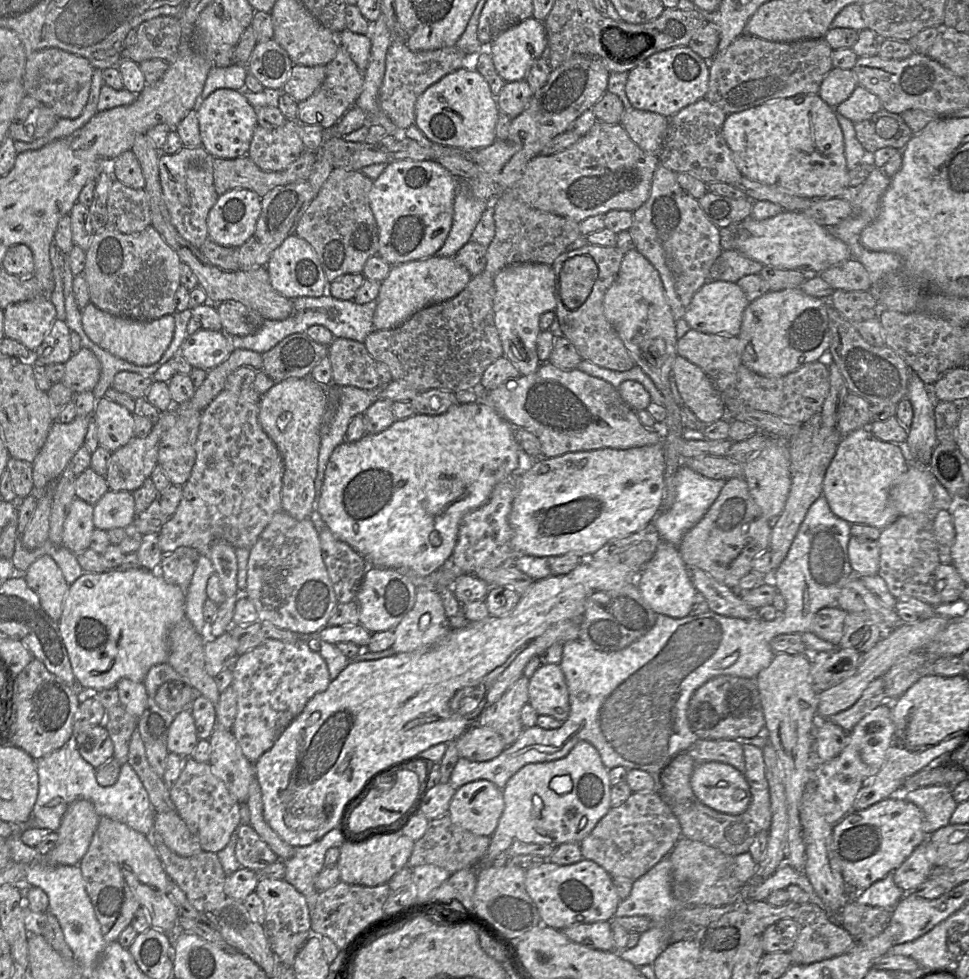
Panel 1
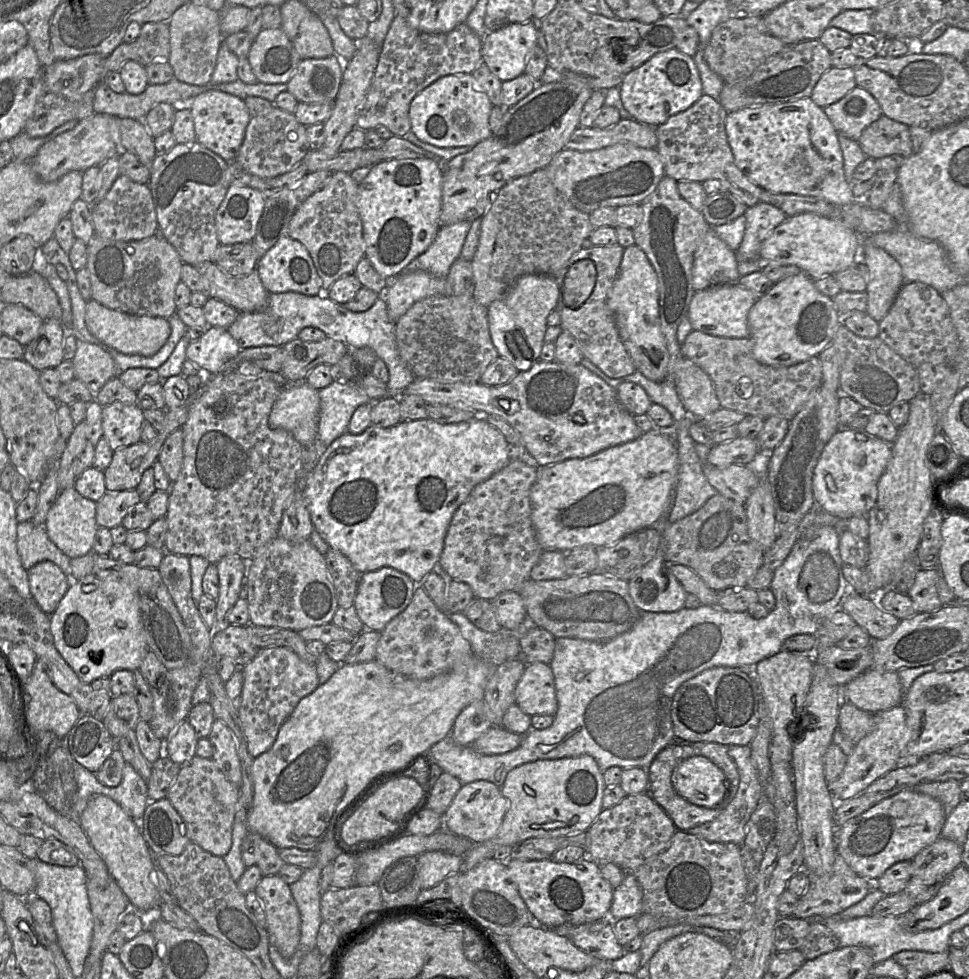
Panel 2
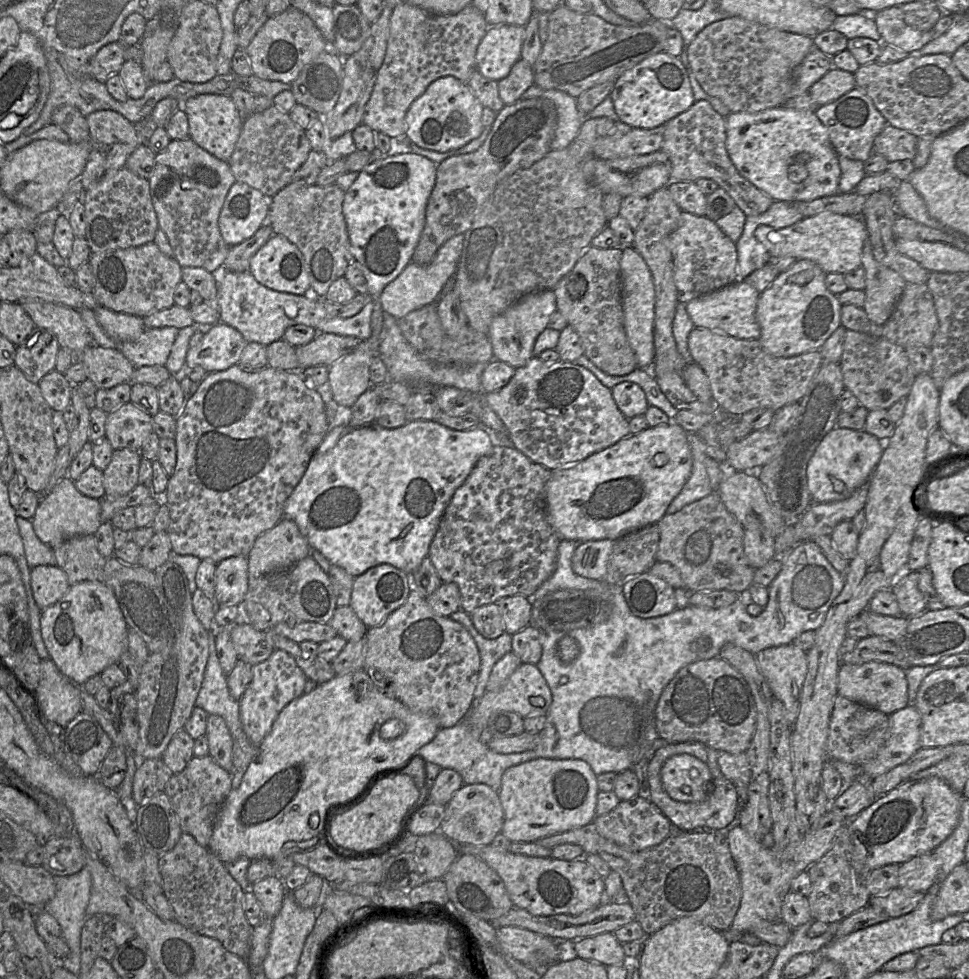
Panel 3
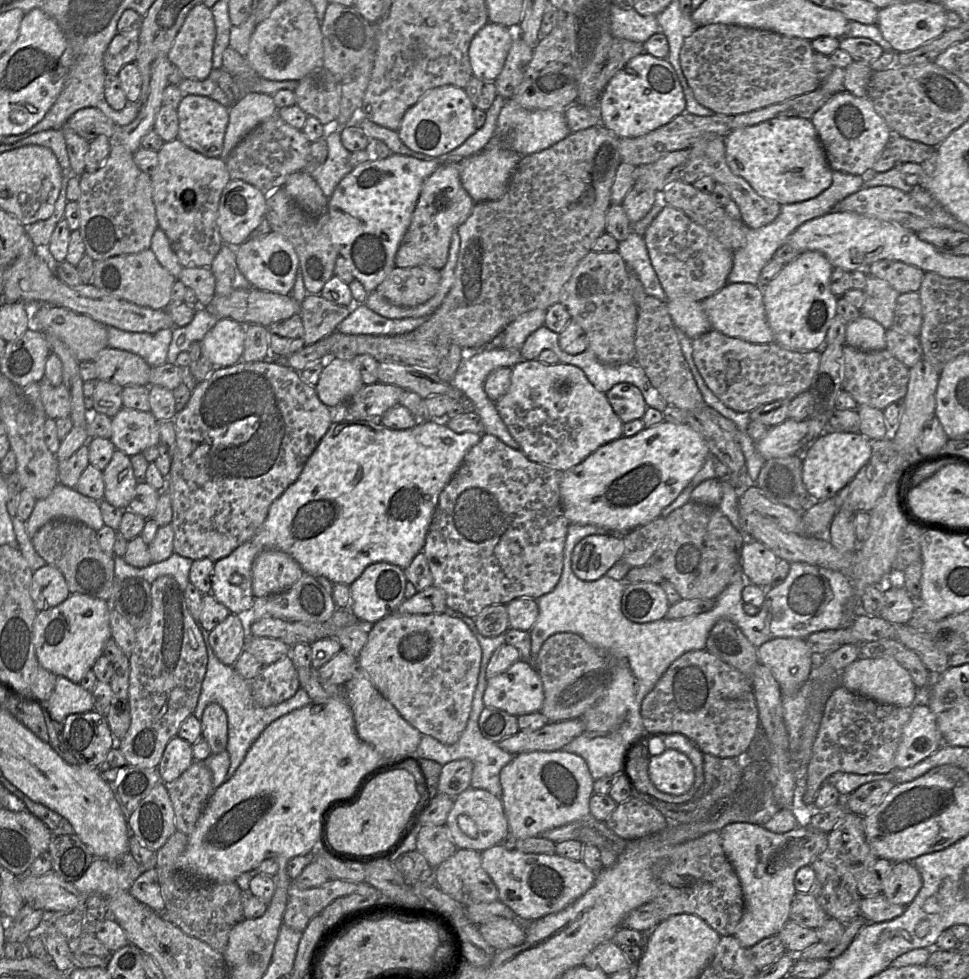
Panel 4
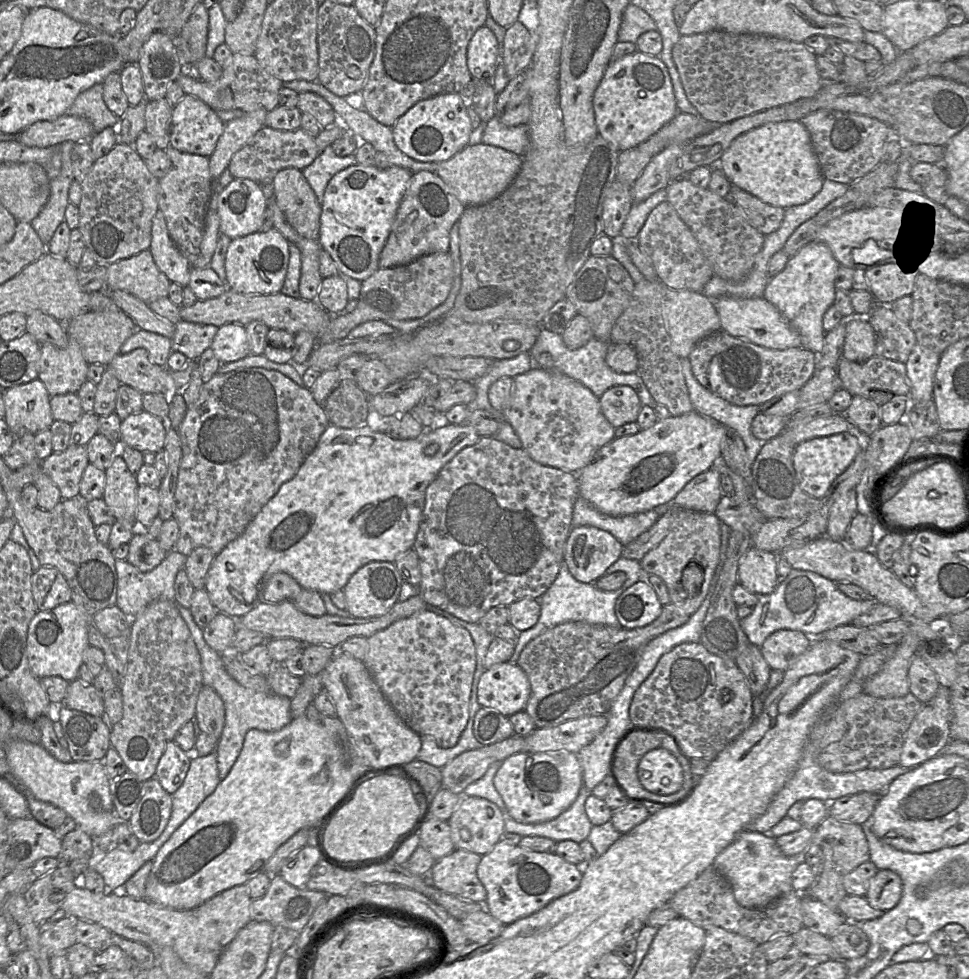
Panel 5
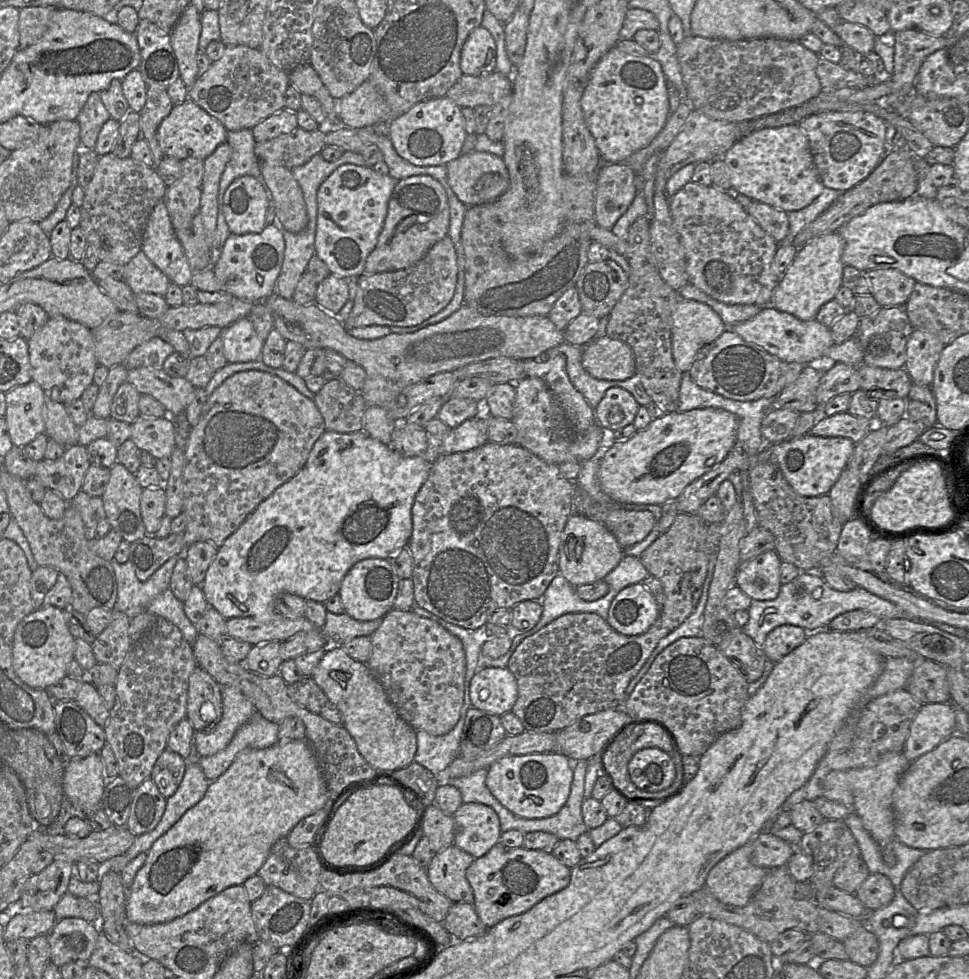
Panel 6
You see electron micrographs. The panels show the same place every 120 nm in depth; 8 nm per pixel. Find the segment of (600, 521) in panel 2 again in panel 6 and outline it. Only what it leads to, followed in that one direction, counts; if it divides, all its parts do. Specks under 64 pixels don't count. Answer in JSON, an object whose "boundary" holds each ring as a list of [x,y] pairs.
{"boundary":[[[697,408],[686,412],[671,412],[664,416],[652,419],[649,425],[643,430],[637,430],[629,439],[615,441],[610,448],[604,449],[598,456],[600,456],[599,465],[599,483],[602,491],[617,502],[621,503],[636,503],[636,504],[655,504],[662,505],[666,502],[674,502],[683,490],[693,481],[704,475],[705,473],[714,469],[720,464],[728,455],[729,451],[737,443],[737,431],[739,427],[738,417],[724,409],[720,408]]]}

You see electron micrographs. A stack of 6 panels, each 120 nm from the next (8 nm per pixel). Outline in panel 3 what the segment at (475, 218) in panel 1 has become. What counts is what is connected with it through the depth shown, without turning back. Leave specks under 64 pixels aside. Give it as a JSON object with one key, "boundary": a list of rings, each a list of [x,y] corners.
{"boundary":[[[464,233],[457,234],[448,239],[438,249],[430,264],[418,265],[410,262],[404,270],[382,290],[379,298],[382,309],[399,319],[413,310],[432,303],[449,278],[456,273],[463,242]]]}

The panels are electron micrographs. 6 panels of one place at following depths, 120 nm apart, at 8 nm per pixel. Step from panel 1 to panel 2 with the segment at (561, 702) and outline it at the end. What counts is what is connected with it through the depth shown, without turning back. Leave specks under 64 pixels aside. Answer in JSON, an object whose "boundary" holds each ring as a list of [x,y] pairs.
{"boundary":[[[526,664],[515,688],[515,704],[529,716],[555,715],[558,703],[549,664]]]}

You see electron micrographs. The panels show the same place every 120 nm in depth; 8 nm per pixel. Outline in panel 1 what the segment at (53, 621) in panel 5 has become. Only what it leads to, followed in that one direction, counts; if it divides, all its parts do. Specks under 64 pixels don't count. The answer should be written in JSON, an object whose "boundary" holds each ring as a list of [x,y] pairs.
{"boundary":[[[145,568],[109,569],[102,573],[84,573],[69,586],[58,621],[78,687],[83,692],[115,688],[123,678],[142,682],[148,670],[167,662],[167,637],[171,628],[185,615],[186,593],[169,584],[158,571]]]}

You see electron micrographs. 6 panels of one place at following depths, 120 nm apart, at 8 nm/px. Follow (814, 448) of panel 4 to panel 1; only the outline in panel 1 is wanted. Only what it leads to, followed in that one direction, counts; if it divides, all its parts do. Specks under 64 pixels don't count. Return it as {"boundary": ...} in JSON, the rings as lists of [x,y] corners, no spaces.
{"boundary":[[[869,427],[859,428],[841,438],[826,470],[822,495],[831,511],[842,520],[882,530],[900,517],[890,498],[890,489],[908,467],[909,457],[903,445],[878,439]]]}

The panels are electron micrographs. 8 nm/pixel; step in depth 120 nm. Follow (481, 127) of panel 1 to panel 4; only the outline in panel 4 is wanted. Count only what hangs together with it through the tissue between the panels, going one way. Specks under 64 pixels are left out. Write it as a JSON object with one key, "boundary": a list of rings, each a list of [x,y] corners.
{"boundary":[[[452,85],[433,88],[406,111],[398,135],[411,150],[438,157],[456,149],[476,132],[474,108],[463,88]]]}

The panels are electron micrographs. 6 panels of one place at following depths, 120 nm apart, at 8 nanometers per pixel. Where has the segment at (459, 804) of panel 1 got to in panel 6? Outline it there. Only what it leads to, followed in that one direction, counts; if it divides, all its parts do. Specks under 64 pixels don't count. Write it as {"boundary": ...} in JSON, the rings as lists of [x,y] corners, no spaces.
{"boundary":[[[463,803],[453,814],[454,845],[480,858],[500,842],[502,833],[497,813],[481,803]]]}

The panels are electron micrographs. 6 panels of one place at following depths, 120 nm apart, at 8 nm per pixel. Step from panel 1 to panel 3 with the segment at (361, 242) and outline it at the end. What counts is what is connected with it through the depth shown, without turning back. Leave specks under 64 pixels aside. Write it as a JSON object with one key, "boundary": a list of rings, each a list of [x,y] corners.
{"boundary":[[[290,182],[269,199],[269,214],[263,224],[270,225],[274,234],[285,236],[298,247],[306,262],[310,289],[324,299],[330,285],[344,276],[349,263],[355,261],[351,253],[349,234],[343,214],[344,197],[345,191],[335,183],[328,186],[317,184],[302,186]]]}

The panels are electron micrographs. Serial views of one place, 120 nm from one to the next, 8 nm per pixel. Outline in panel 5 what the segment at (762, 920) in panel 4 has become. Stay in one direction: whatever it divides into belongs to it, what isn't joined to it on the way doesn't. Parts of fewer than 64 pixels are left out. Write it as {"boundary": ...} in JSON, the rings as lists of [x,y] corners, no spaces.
{"boundary":[[[744,830],[716,856],[713,866],[728,880],[734,898],[739,905],[745,908],[764,908],[780,896],[794,891],[791,885],[792,873],[803,861],[804,853],[794,856],[784,855],[777,845],[776,837],[773,837],[770,833],[763,834]]]}

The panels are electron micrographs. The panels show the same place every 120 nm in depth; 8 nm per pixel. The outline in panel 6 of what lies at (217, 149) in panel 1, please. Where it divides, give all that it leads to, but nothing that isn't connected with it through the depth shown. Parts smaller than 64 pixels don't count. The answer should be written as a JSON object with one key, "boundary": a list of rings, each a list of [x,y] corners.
{"boundary":[[[191,99],[174,105],[157,130],[157,139],[165,156],[178,160],[195,158],[204,161],[215,149],[227,141],[227,129],[215,117],[208,114]]]}

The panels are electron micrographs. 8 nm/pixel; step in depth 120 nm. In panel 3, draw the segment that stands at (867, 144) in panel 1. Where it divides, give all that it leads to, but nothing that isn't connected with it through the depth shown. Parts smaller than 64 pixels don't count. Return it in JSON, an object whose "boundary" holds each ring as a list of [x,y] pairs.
{"boundary":[[[889,124],[876,136],[873,154],[883,156],[888,162],[913,160],[916,154],[917,137]]]}

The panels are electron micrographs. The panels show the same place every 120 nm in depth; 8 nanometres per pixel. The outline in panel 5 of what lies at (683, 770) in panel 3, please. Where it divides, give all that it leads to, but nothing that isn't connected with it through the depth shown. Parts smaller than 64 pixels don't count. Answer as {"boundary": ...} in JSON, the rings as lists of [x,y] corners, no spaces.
{"boundary":[[[659,747],[647,752],[640,760],[637,776],[643,788],[659,794],[677,792],[683,784],[683,769],[671,750]]]}

